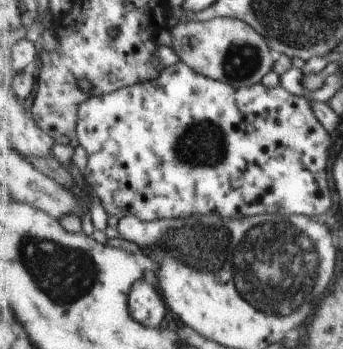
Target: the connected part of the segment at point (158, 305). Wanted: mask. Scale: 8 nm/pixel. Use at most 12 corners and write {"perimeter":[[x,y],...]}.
{"perimeter":[[144,278],[128,302],[132,316],[161,327],[169,308],[161,292]]}

